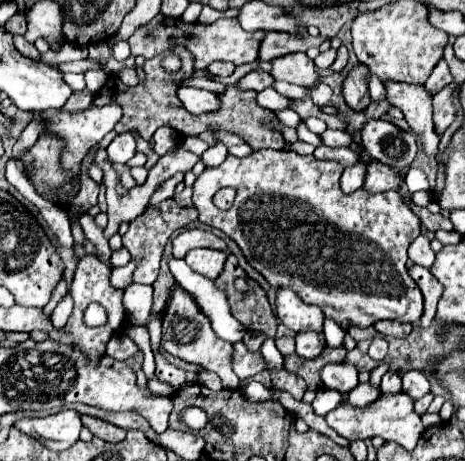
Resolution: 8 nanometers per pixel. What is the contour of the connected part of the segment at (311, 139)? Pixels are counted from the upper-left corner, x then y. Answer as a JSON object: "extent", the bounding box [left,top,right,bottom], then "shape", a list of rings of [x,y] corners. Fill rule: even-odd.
{"extent":[296,121,320,147],"shape":[[[300,121],[300,123],[298,123],[296,131],[298,131],[298,139],[300,139],[300,141],[312,143],[314,147],[318,147],[318,145],[320,145],[320,139],[318,139],[318,135],[314,135],[312,131],[308,131],[308,127],[304,125],[304,121]]]}

